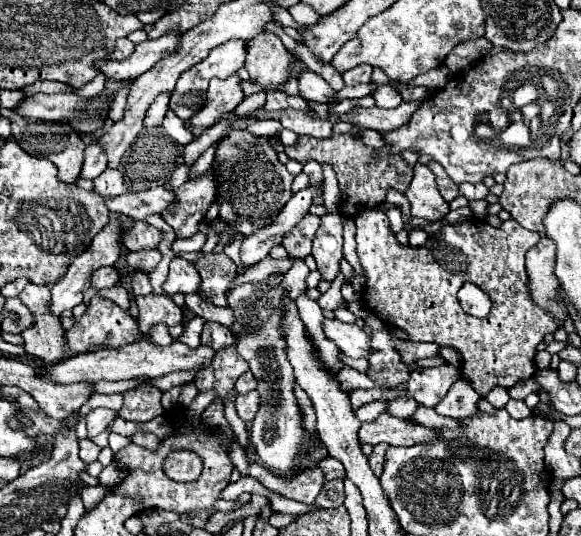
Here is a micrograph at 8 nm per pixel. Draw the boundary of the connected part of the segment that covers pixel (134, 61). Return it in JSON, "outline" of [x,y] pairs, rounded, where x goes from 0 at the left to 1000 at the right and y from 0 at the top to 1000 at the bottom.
{"outline":[[[291,60],[270,75],[250,75],[236,82],[232,97],[208,112],[184,112],[184,116],[167,116],[167,127],[184,142],[184,146],[236,146],[250,131],[260,131],[277,108],[287,108],[291,101],[305,101],[308,82],[312,82],[312,60]]]}

